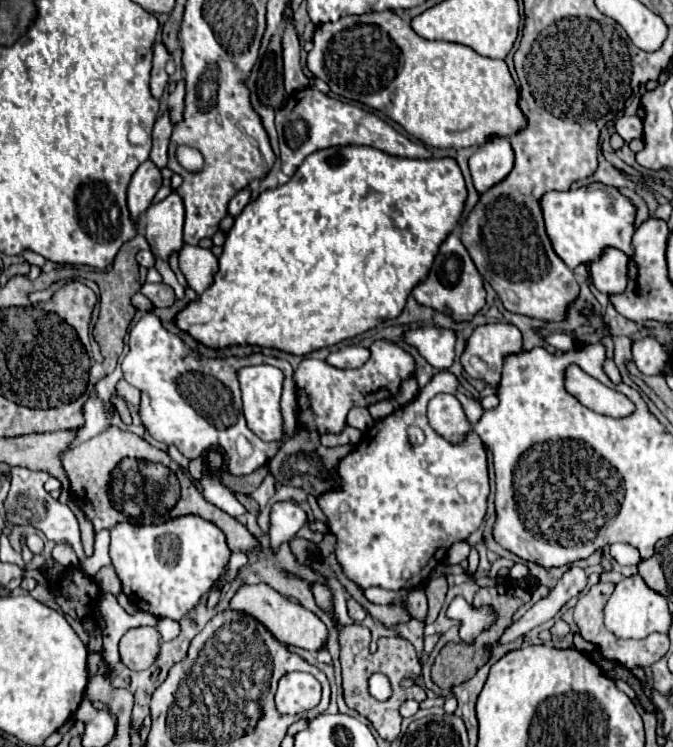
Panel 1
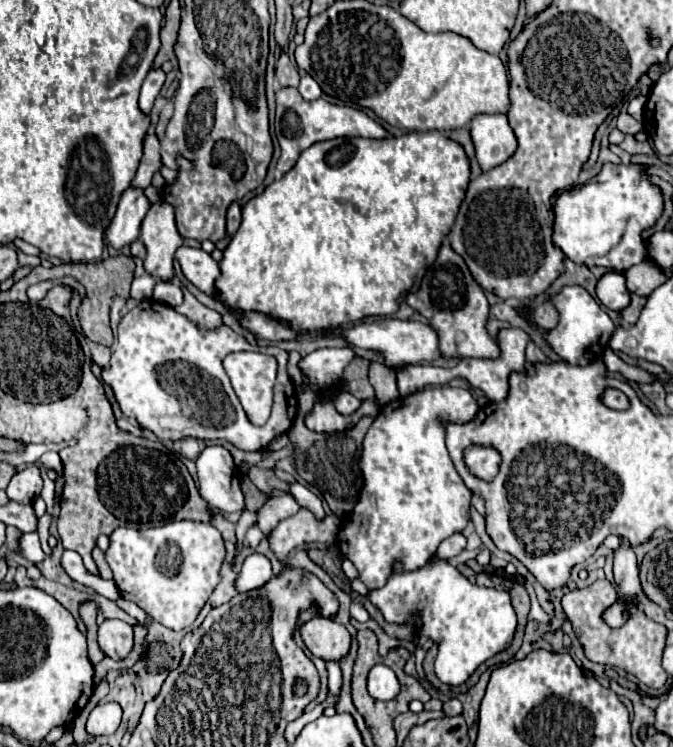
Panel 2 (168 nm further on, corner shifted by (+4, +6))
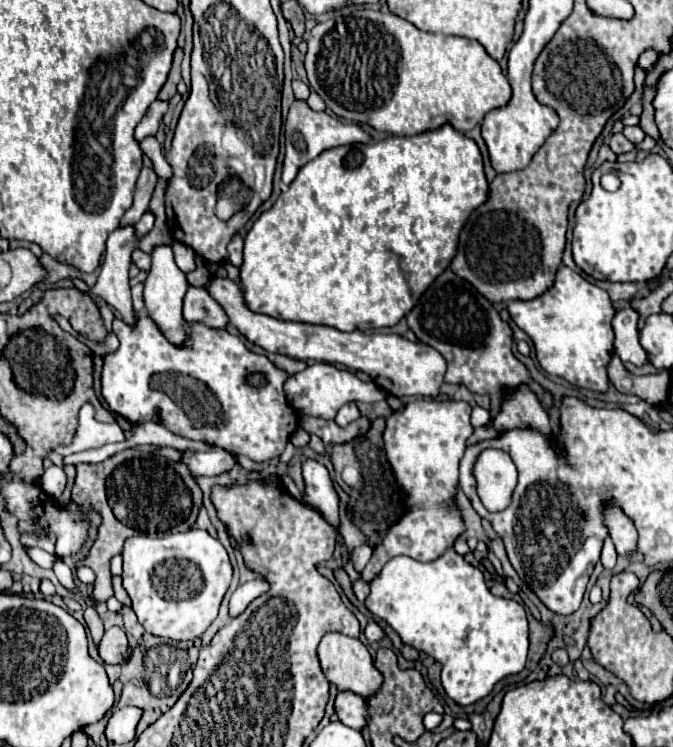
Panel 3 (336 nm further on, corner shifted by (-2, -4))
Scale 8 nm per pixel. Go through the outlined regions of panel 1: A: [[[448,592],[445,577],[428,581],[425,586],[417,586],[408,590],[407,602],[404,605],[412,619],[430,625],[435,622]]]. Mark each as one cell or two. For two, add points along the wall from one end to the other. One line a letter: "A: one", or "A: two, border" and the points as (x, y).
A: two, border (425, 586), (427, 611), (424, 621)

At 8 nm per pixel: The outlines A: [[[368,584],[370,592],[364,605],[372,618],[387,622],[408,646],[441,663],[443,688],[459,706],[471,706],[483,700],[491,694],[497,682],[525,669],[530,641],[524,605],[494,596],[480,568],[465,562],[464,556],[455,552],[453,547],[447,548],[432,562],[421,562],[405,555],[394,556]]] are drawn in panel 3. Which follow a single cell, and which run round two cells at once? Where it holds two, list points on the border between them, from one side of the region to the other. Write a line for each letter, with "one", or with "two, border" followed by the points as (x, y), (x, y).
A: one

